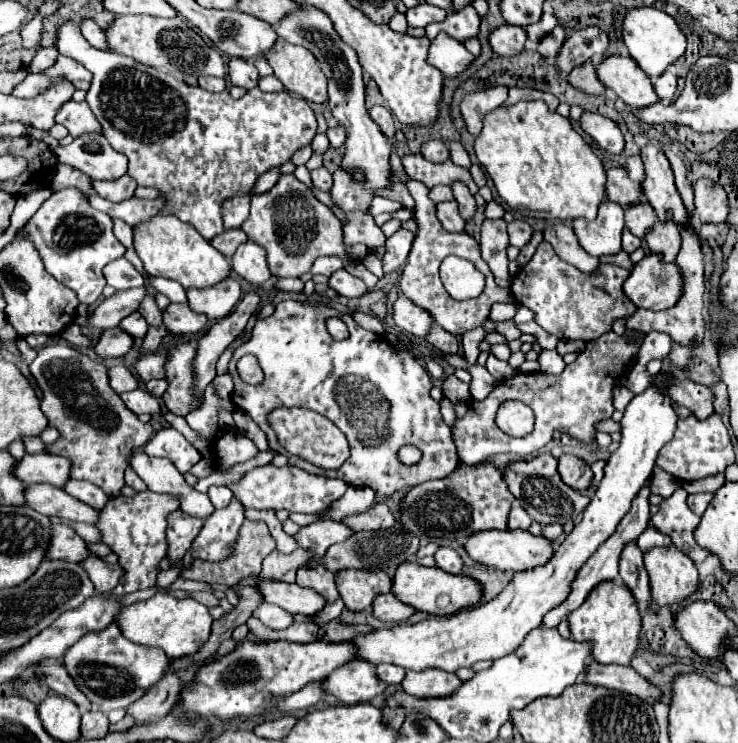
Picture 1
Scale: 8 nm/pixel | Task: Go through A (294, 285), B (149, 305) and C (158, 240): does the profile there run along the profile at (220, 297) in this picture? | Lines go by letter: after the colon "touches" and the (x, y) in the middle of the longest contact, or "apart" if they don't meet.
A: apart
B: apart
C: touches (209, 287)

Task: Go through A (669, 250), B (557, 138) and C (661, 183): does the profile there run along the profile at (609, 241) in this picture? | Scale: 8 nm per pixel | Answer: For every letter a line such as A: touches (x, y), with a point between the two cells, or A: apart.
A: apart
B: touches (588, 219)
C: apart

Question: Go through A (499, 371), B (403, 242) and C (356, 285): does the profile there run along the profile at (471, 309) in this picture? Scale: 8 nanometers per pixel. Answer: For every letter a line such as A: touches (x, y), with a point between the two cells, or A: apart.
A: apart
B: touches (409, 253)
C: apart

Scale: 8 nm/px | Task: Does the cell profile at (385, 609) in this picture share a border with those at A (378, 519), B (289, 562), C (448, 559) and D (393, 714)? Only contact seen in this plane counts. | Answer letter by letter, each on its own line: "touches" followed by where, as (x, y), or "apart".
A: apart
B: apart
C: apart
D: apart

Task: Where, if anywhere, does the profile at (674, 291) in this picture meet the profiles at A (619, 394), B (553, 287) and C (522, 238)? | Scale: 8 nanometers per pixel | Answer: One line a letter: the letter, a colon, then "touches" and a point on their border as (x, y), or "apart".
A: apart
B: touches (625, 293)
C: apart

